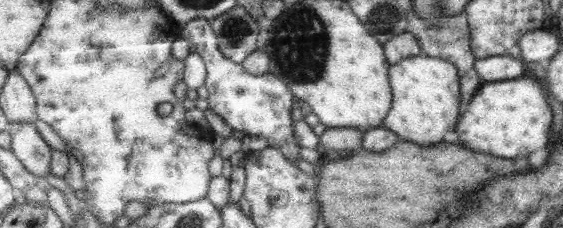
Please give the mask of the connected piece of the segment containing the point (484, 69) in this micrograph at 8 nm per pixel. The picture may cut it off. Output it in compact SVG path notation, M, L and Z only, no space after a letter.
M494 55L485 59L476 59L474 69L483 83L487 83L519 78L525 73L525 65L527 63L522 59L515 59L508 55Z

